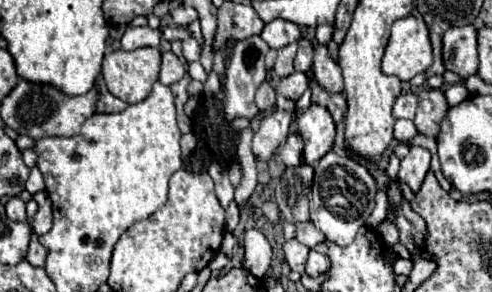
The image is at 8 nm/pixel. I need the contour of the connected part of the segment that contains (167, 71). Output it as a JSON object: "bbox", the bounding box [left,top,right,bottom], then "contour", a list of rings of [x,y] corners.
{"bbox":[159,53,185,85],"contour":[[[163,53],[163,63],[161,63],[161,75],[159,75],[159,81],[163,85],[173,85],[177,83],[181,77],[185,75],[185,69],[181,65],[181,61],[171,53]]]}

